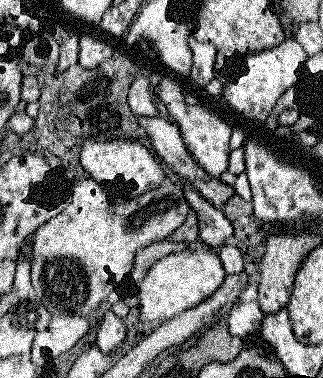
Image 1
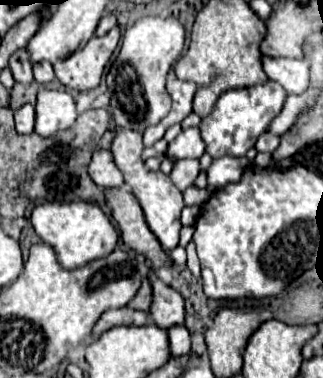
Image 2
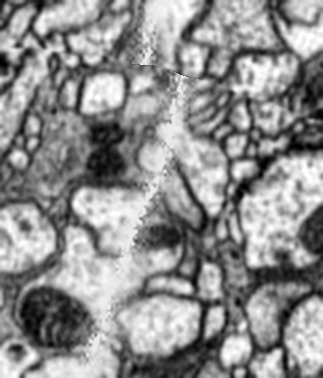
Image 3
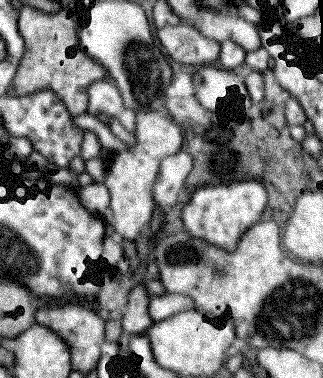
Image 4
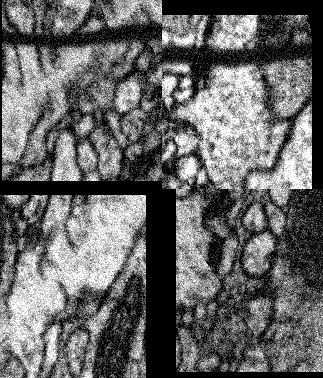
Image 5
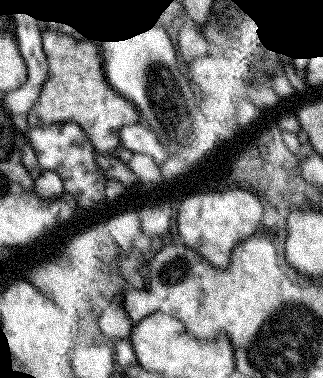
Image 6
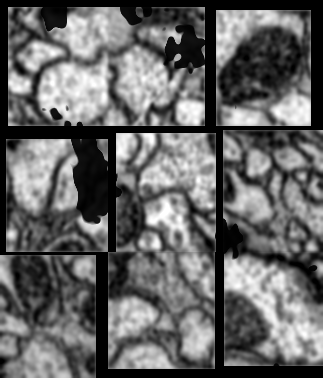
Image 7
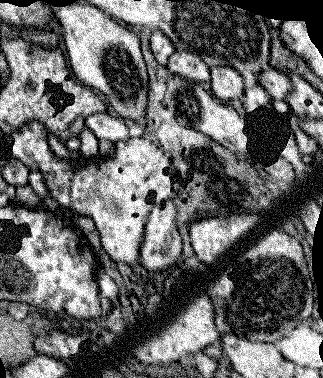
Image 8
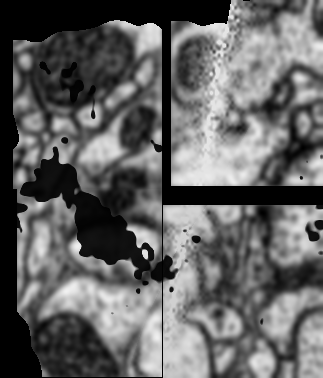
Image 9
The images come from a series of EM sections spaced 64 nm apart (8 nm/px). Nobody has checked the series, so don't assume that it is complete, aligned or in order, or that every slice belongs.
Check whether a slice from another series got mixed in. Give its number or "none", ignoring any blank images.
5

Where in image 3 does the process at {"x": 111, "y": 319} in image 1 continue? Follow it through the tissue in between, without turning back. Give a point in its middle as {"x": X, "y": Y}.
{"x": 99, "y": 375}

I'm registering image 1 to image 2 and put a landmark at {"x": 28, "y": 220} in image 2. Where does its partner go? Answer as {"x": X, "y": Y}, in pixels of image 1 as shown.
{"x": 73, "y": 155}

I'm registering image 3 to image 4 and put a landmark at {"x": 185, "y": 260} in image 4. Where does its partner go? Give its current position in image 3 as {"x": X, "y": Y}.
{"x": 158, "y": 240}

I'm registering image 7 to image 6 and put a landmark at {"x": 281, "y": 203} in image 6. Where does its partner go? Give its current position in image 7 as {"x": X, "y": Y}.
{"x": 173, "y": 308}

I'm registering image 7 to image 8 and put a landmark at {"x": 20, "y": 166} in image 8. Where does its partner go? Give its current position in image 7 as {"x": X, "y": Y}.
{"x": 154, "y": 236}

